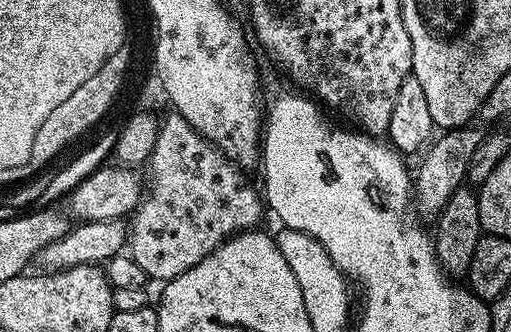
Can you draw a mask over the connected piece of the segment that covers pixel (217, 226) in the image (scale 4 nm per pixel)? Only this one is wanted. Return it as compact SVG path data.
M169 111L165 118L160 118L155 147L147 162L148 169L149 177L147 173L141 202L133 210L127 225L128 256L143 267L146 278L153 280L154 277L158 283L175 279L183 275L183 271L191 271L195 263L207 259L207 255L211 255L211 251L218 249L229 237L262 224L262 194L249 186L245 178L248 176L238 166L176 111Z

